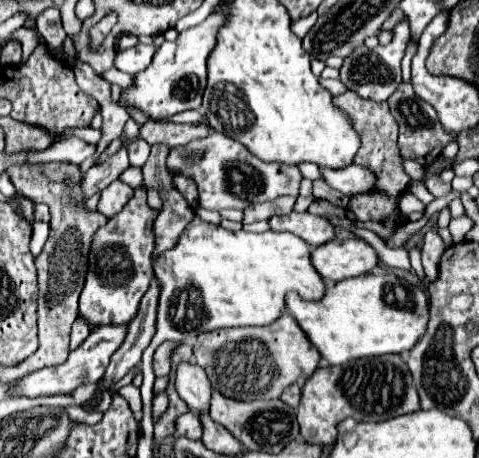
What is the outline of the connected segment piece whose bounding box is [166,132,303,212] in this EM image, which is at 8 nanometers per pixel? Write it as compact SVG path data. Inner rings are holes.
M211 132L201 140L191 140L191 144L184 147L171 148L166 161L167 170L171 174L189 176L195 180L199 190L199 206L205 210L223 210L223 208L237 208L245 210L247 204L267 202L279 196L295 196L297 198L297 182L303 180L299 168L287 164L267 164L247 152L243 144L223 136L219 132ZM193 150L205 150L203 160L199 164L190 163L189 155Z

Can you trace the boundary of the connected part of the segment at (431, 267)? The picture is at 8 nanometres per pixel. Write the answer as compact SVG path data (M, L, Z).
M429 230L425 234L423 240L423 250L421 250L421 258L423 258L423 268L425 268L425 276L429 280L435 280L437 276L437 268L439 268L439 258L443 254L447 246L443 244L441 236L437 234L437 230Z

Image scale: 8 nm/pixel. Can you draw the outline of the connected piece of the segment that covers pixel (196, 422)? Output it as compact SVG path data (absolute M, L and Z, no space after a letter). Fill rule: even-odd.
M187 412L183 416L177 418L177 430L175 434L191 438L191 440L201 440L203 436L203 428L201 428L201 420L195 412Z

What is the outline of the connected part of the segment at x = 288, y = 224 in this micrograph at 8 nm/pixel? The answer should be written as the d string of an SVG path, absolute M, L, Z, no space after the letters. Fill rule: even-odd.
M291 212L289 216L273 216L269 224L275 232L291 232L303 238L311 248L327 244L335 238L335 230L325 218L309 212L303 212L303 214Z

